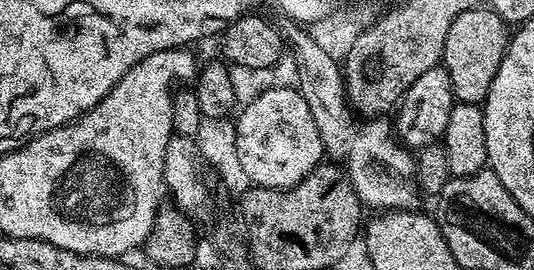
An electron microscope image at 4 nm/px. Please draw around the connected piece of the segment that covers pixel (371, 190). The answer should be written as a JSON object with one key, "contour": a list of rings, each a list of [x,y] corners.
{"contour":[[[296,23],[286,25],[288,45],[292,47],[292,56],[296,60],[298,68],[297,89],[306,98],[306,102],[311,108],[311,115],[315,119],[319,136],[322,140],[324,151],[332,159],[342,162],[357,196],[364,207],[377,208],[373,210],[386,211],[410,211],[418,204],[419,189],[416,183],[416,161],[412,151],[405,148],[395,139],[395,132],[392,123],[385,118],[373,118],[364,121],[361,129],[357,130],[358,119],[355,117],[353,109],[346,98],[346,88],[344,82],[344,71],[340,63],[331,58],[320,45],[313,39],[310,31]]]}

